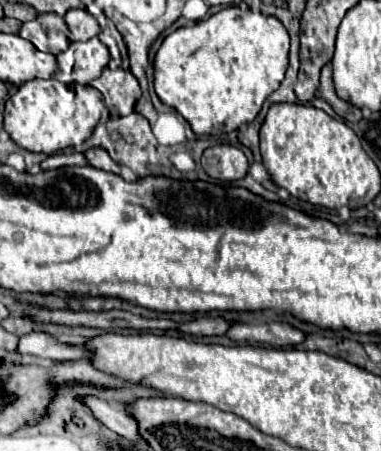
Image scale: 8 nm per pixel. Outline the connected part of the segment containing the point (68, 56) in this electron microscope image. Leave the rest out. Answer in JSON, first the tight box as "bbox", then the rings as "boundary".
{"bbox":[55,38,111,85],"boundary":[[[99,38],[87,42],[71,42],[67,50],[56,56],[55,78],[66,85],[89,84],[99,78],[111,60],[107,46]]]}

